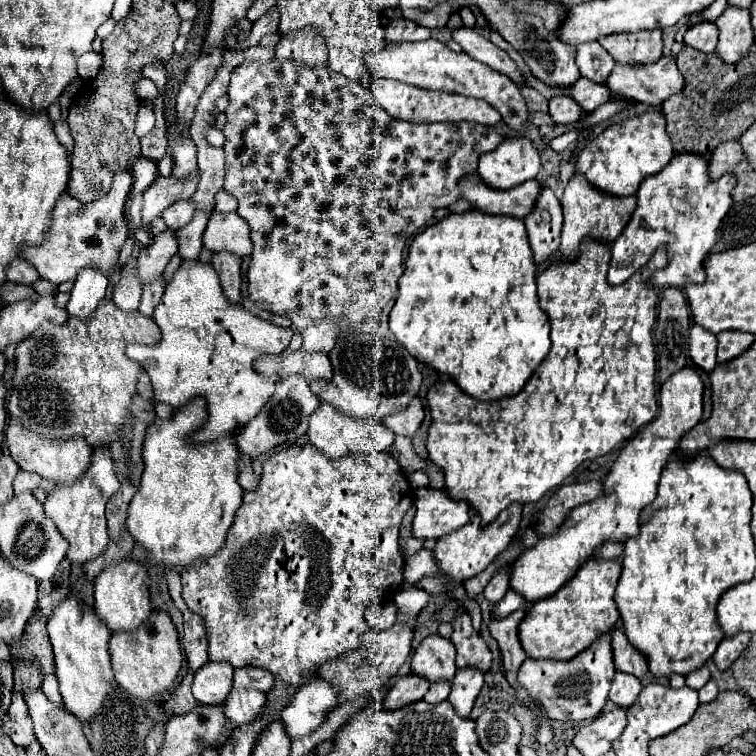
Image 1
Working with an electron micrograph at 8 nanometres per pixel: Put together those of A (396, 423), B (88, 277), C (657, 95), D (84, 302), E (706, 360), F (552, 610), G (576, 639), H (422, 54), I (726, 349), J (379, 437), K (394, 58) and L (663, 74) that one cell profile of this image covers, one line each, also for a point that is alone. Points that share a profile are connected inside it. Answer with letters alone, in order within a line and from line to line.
A
B D
C L
E
F G
H K
I
J

